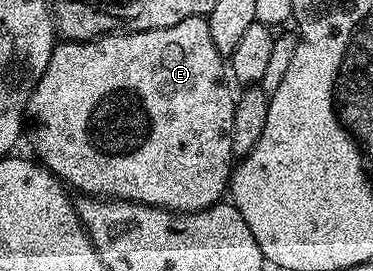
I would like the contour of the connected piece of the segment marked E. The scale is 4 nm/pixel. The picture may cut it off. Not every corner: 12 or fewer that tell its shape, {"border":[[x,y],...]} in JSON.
{"border":[[204,17],[61,40],[36,161],[82,195],[226,197],[235,94]]}

